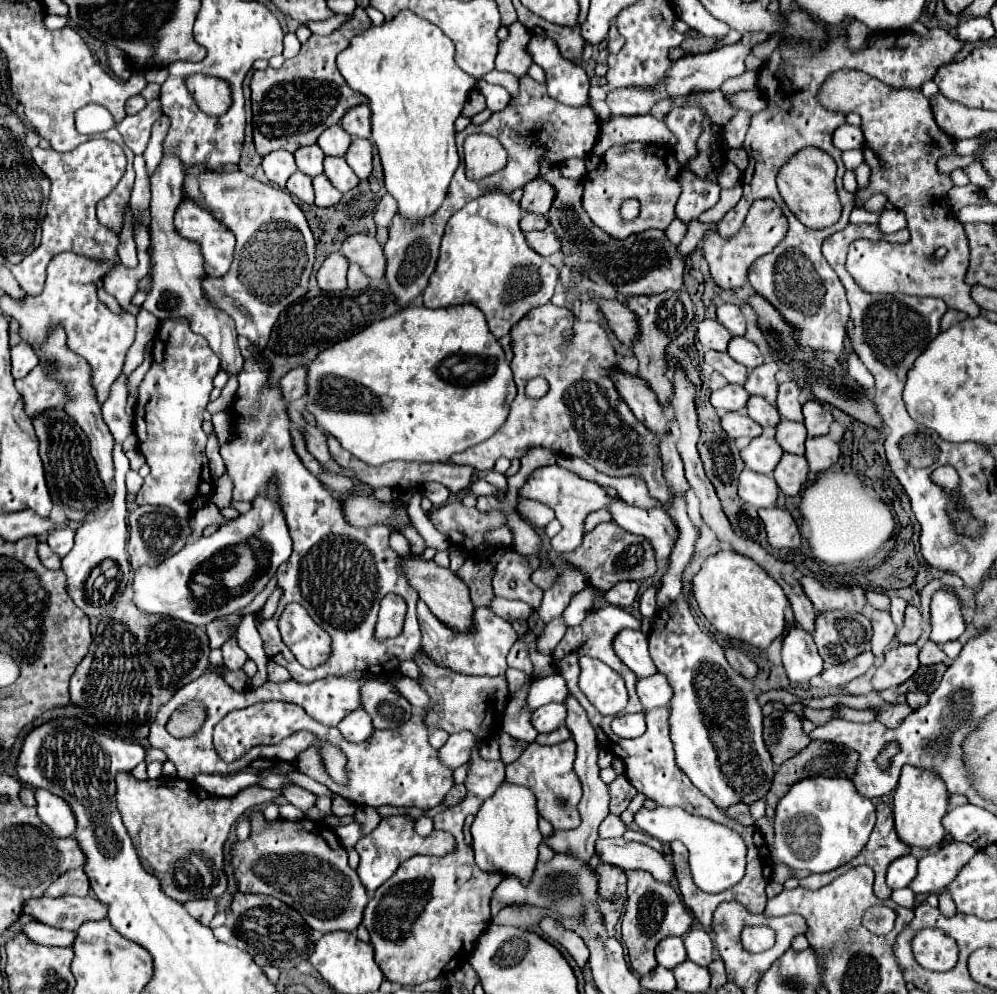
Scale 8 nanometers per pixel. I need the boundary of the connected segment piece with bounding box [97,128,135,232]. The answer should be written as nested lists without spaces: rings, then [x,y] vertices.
[[[111,128],[111,140],[117,142],[119,146],[123,146],[125,150],[125,156],[127,156],[127,170],[119,182],[119,186],[115,186],[111,190],[111,196],[107,196],[105,200],[99,202],[97,206],[97,218],[101,224],[113,228],[113,230],[121,230],[121,222],[123,222],[123,208],[129,200],[129,194],[131,194],[131,188],[133,188],[133,180],[135,180],[135,172],[133,172],[133,152],[125,146],[121,134],[117,132],[117,128]]]

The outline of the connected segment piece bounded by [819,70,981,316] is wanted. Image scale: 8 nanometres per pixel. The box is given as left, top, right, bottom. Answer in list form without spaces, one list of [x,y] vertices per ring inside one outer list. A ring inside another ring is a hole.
[[[839,70],[823,84],[819,102],[829,110],[857,112],[861,116],[861,130],[865,136],[863,156],[865,164],[871,168],[871,178],[865,188],[855,192],[855,206],[863,206],[873,194],[881,192],[905,214],[905,218],[909,216],[907,230],[911,232],[911,238],[905,244],[865,239],[851,243],[845,268],[853,280],[867,294],[933,296],[941,298],[949,308],[963,310],[969,316],[981,316],[981,306],[971,298],[971,290],[965,284],[965,272],[969,266],[967,236],[963,224],[959,224],[947,204],[947,192],[955,184],[949,174],[937,172],[939,158],[957,154],[955,140],[937,128],[929,102],[921,90],[893,90],[867,74]],[[939,246],[947,248],[947,256],[937,262],[937,268],[925,268],[925,256]]]

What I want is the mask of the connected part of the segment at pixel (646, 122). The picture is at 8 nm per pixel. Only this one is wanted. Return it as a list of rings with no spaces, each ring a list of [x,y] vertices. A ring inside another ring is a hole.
[[[609,116],[609,120],[601,126],[601,134],[597,146],[593,148],[595,156],[605,156],[605,152],[613,146],[623,146],[629,142],[645,142],[645,144],[675,144],[675,136],[669,128],[653,118],[647,116]]]

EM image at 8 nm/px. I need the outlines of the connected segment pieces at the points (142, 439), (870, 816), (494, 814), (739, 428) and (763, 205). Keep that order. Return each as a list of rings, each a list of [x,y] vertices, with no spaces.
[[[161,322],[153,340],[153,364],[139,386],[139,406],[133,416],[139,450],[151,468],[141,490],[137,492],[137,504],[169,506],[179,516],[179,498],[191,502],[191,514],[209,500],[213,484],[207,468],[205,484],[201,484],[203,466],[207,466],[207,436],[201,430],[201,422],[217,372],[219,358],[213,354],[205,338],[187,330],[187,324],[183,322]]]
[[[815,776],[791,786],[775,810],[773,858],[791,868],[831,872],[851,862],[869,840],[875,826],[875,804],[861,796],[851,780]]]
[[[503,782],[501,788],[481,806],[471,826],[475,862],[483,872],[501,874],[503,878],[515,876],[525,886],[537,868],[537,848],[543,840],[537,828],[537,806],[531,790]]]
[[[727,412],[725,416],[721,416],[721,428],[729,434],[729,440],[742,437],[752,440],[755,436],[759,436],[763,430],[755,420],[751,420],[743,412]]]
[[[761,198],[761,200],[753,202],[753,206],[745,218],[745,224],[735,238],[723,240],[717,232],[707,232],[703,238],[703,254],[705,254],[705,260],[707,260],[709,270],[711,270],[711,278],[715,280],[715,284],[725,288],[725,290],[743,288],[747,284],[749,266],[759,256],[773,250],[785,238],[787,230],[789,230],[789,222],[781,214],[781,208],[773,200]]]

